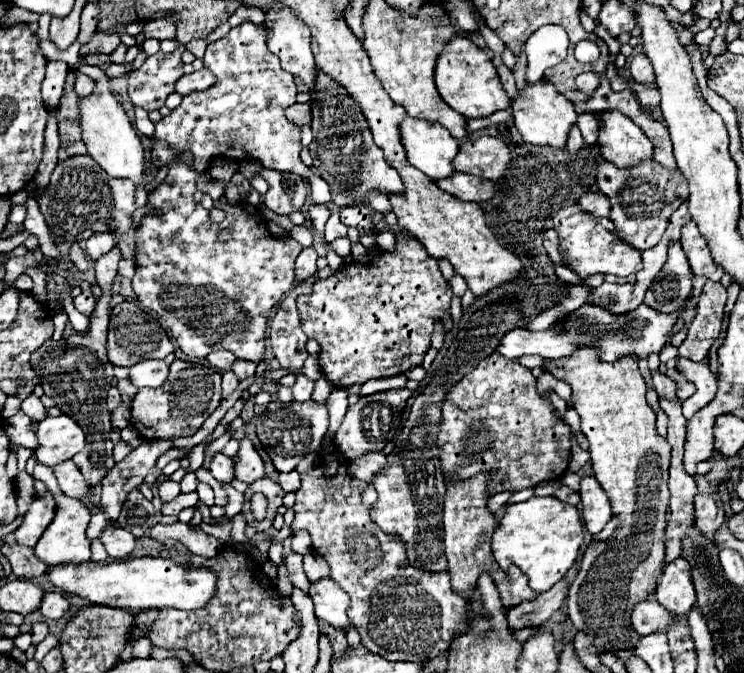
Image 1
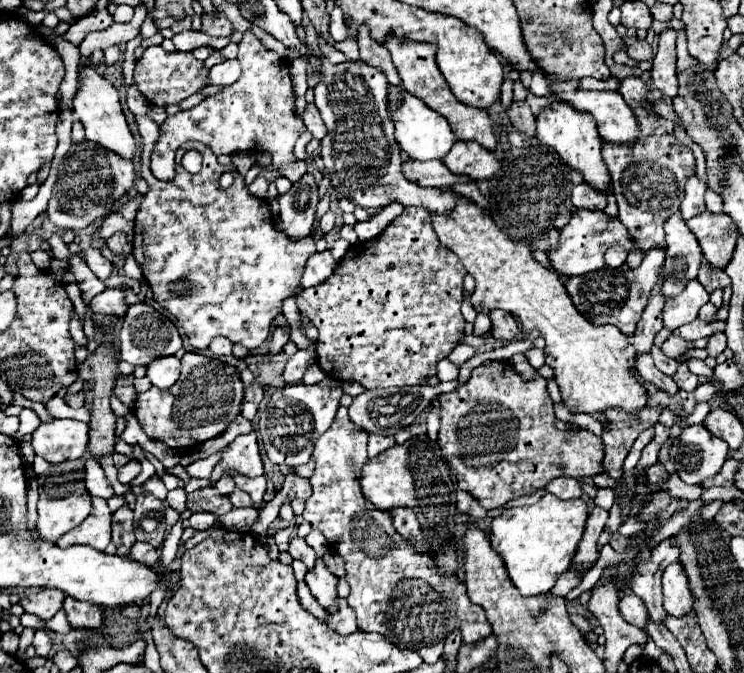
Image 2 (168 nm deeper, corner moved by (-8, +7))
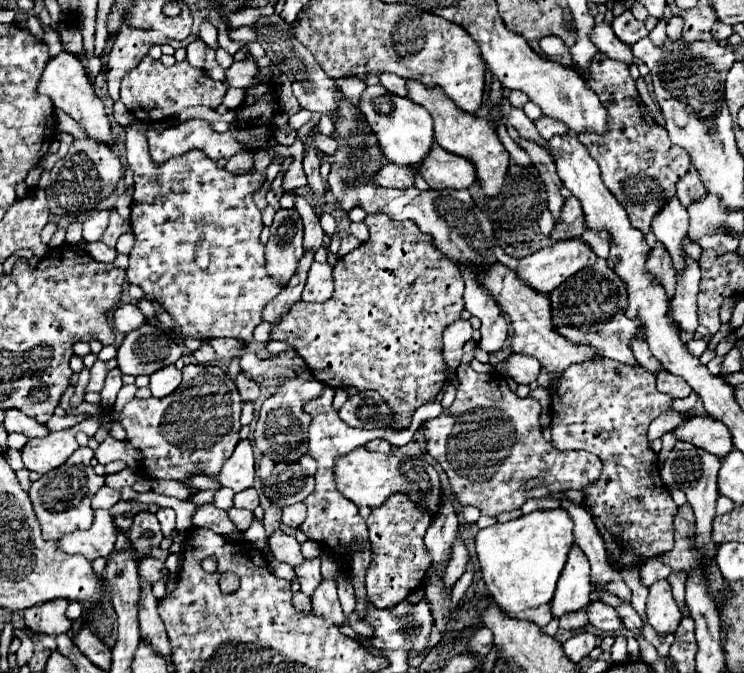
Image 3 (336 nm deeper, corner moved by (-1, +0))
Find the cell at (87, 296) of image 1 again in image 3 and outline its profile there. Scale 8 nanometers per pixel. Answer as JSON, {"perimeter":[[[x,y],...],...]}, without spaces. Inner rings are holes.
{"perimeter":[[[122,304],[120,308],[114,310],[112,314],[112,326],[118,332],[130,332],[132,328],[138,328],[146,322],[146,318],[142,316],[142,312],[134,306],[134,304]]]}

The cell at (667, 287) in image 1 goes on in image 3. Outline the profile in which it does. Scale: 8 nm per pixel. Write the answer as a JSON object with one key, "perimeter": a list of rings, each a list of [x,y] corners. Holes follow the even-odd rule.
{"perimeter":[[[676,198],[668,200],[668,204],[664,204],[660,214],[652,220],[652,232],[654,232],[656,240],[664,244],[664,248],[672,256],[676,274],[680,274],[682,268],[686,268],[686,262],[684,262],[686,252],[684,252],[684,244],[682,244],[682,240],[686,238],[686,232],[688,232],[686,208]]]}

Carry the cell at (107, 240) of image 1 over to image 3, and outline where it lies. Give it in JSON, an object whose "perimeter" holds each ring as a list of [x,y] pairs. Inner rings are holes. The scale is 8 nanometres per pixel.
{"perimeter":[[[100,210],[94,212],[86,222],[84,222],[84,240],[86,242],[98,242],[108,226],[110,220],[110,210]]]}

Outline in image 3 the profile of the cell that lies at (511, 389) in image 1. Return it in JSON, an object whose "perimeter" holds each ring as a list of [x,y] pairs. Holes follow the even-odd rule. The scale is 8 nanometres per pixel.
{"perimeter":[[[460,364],[456,368],[456,376],[460,380],[460,386],[458,386],[454,404],[450,408],[442,410],[442,414],[438,418],[426,420],[422,424],[422,428],[424,428],[424,436],[426,436],[426,450],[430,452],[432,458],[436,458],[440,462],[440,466],[448,474],[452,492],[456,494],[460,504],[476,506],[484,516],[498,516],[504,510],[522,508],[522,504],[528,498],[560,494],[570,488],[582,490],[584,486],[598,480],[598,476],[602,472],[602,462],[598,456],[594,456],[586,450],[556,450],[550,442],[546,442],[542,438],[542,426],[540,426],[540,410],[542,408],[540,408],[538,400],[534,400],[532,396],[526,396],[526,398],[516,396],[510,390],[510,386],[502,374],[498,374],[498,376],[478,374],[468,364]],[[504,426],[510,426],[512,430],[504,438],[498,438],[502,432],[500,428],[504,428]],[[528,478],[540,480],[542,484],[536,486],[536,490],[522,492],[520,484]]]}

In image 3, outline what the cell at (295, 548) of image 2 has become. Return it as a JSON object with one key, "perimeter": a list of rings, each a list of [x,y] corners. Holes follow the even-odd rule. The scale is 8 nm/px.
{"perimeter":[[[274,530],[274,534],[270,536],[270,550],[276,560],[286,562],[290,566],[304,562],[304,556],[300,552],[300,544],[296,542],[296,538],[286,536],[282,530]]]}

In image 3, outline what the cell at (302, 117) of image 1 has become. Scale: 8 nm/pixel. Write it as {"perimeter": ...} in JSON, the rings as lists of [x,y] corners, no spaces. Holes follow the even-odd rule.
{"perimeter":[[[316,132],[316,134],[312,136],[312,142],[314,142],[314,146],[316,146],[320,152],[324,152],[324,154],[334,154],[334,152],[336,152],[336,142],[334,142],[330,136],[324,136],[324,134]]]}

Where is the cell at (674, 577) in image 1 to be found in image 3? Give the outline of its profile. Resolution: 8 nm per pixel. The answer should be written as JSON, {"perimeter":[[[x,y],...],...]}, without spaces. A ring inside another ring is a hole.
{"perimeter":[[[658,580],[650,586],[646,614],[648,614],[648,622],[660,634],[672,634],[678,628],[682,614],[672,596],[672,586],[668,580]]]}

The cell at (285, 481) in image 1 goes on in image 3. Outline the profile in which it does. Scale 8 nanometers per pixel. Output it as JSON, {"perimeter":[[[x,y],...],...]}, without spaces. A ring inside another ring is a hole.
{"perimeter":[[[304,502],[282,508],[282,522],[286,526],[300,526],[304,522],[304,518],[306,518],[306,504]]]}

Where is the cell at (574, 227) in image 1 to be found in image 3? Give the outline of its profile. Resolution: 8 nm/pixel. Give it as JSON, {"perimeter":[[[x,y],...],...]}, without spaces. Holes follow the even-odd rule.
{"perimeter":[[[578,238],[578,240],[560,240],[560,242],[554,242],[552,246],[546,246],[546,248],[538,250],[530,256],[524,256],[520,260],[520,266],[516,268],[516,272],[534,290],[552,292],[564,280],[568,280],[568,276],[574,276],[576,272],[588,268],[590,264],[596,264],[596,260],[598,260],[598,256],[594,254],[594,250],[582,238]]]}

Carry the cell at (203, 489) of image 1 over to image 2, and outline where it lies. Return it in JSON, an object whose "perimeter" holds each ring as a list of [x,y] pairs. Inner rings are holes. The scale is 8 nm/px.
{"perimeter":[[[255,433],[239,435],[233,443],[227,445],[227,449],[221,455],[221,461],[215,465],[210,479],[215,483],[223,475],[229,475],[229,477],[233,477],[233,475],[245,475],[245,477],[263,475],[263,463],[261,463]]]}

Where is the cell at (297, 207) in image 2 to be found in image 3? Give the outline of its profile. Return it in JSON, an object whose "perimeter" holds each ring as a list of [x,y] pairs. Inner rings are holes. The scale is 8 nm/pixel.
{"perimeter":[[[280,208],[274,216],[270,232],[272,234],[266,244],[266,270],[270,276],[286,284],[304,254],[304,224],[298,210]]]}

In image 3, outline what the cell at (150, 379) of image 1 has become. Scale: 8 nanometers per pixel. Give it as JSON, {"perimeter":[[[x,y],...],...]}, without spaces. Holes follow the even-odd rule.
{"perimeter":[[[168,366],[168,368],[160,368],[158,372],[154,372],[150,376],[150,390],[154,398],[164,398],[168,394],[172,394],[178,384],[182,380],[182,372],[176,366]]]}

